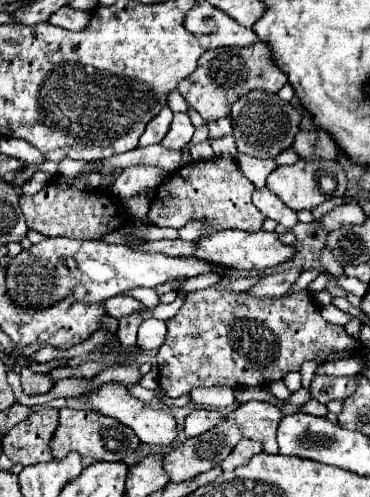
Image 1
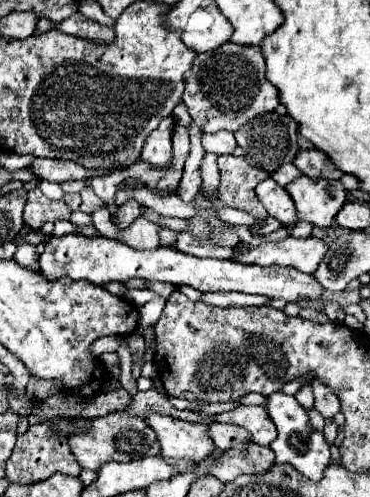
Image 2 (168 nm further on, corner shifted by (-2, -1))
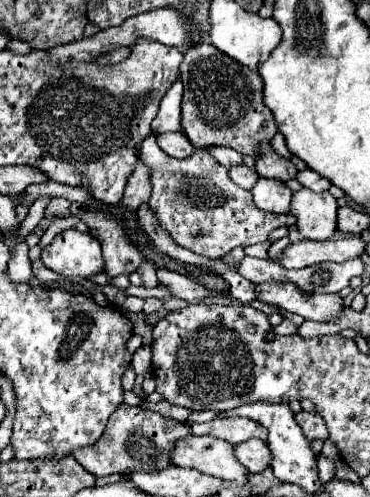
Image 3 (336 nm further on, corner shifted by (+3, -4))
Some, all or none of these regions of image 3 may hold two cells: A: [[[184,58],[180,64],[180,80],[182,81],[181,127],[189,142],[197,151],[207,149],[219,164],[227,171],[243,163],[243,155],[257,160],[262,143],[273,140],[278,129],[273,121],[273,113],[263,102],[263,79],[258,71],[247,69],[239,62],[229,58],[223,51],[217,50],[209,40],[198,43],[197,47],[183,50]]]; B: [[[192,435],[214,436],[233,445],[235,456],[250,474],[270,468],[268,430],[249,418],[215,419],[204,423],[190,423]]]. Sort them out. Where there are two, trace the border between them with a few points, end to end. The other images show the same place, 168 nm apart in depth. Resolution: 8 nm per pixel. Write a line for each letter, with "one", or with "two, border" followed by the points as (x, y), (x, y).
A: two, border (207, 149), (212, 146), (223, 145), (234, 149), (242, 155)
B: two, border (266, 440), (251, 438), (233, 446)

